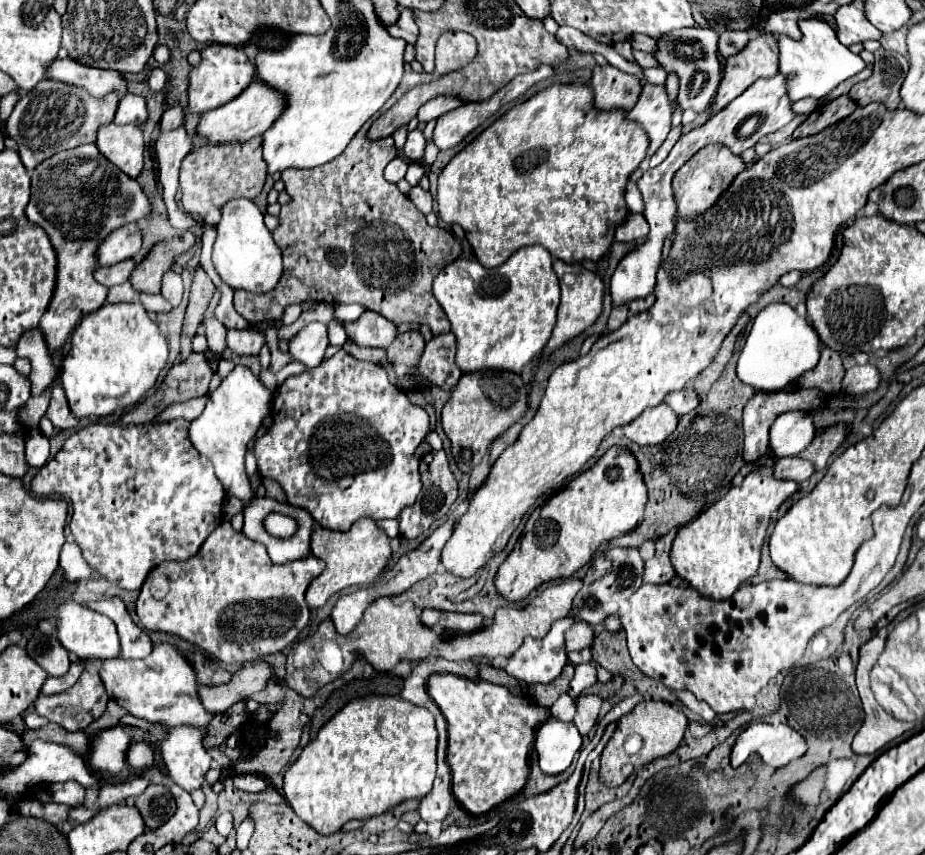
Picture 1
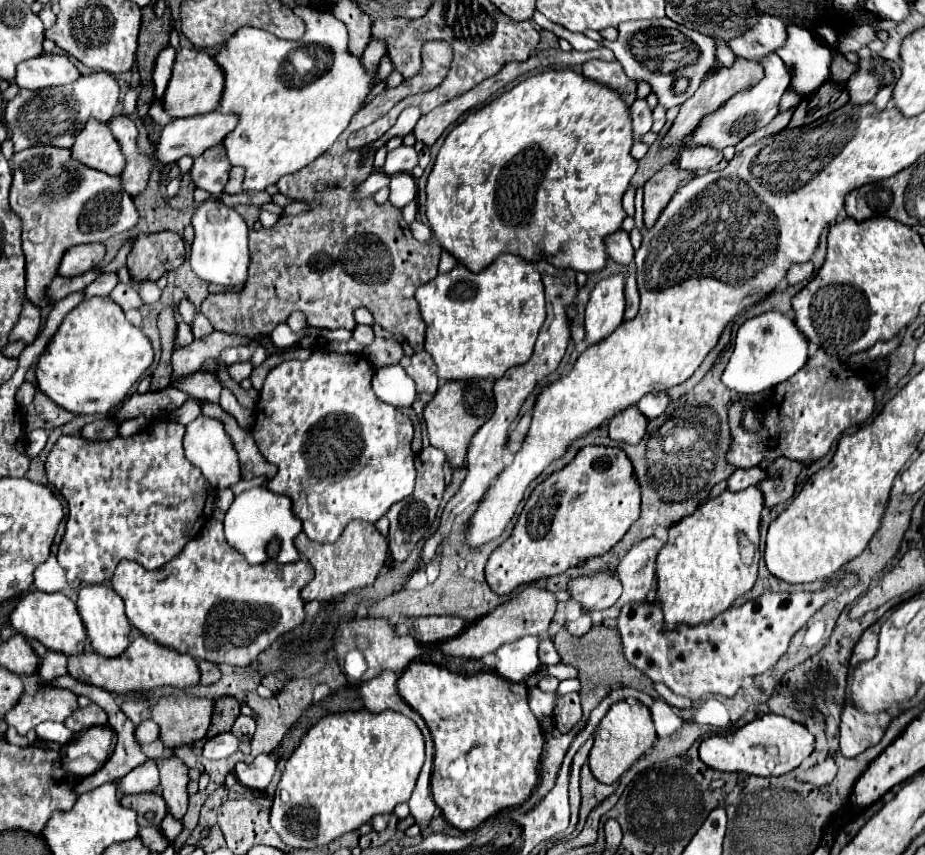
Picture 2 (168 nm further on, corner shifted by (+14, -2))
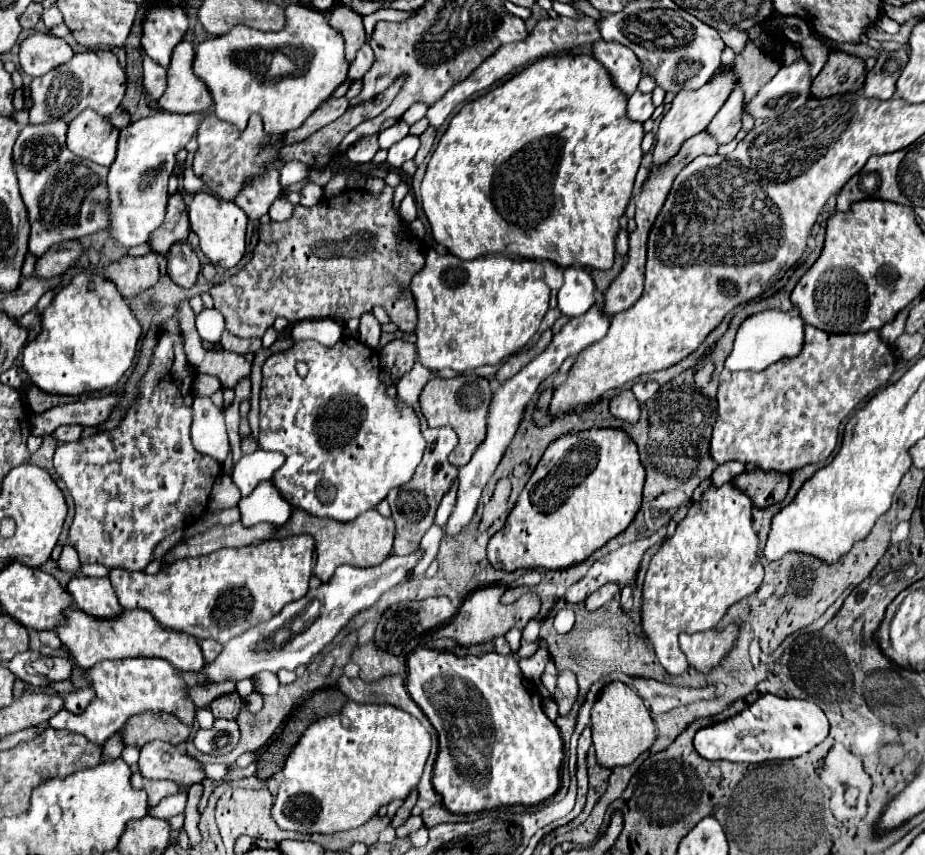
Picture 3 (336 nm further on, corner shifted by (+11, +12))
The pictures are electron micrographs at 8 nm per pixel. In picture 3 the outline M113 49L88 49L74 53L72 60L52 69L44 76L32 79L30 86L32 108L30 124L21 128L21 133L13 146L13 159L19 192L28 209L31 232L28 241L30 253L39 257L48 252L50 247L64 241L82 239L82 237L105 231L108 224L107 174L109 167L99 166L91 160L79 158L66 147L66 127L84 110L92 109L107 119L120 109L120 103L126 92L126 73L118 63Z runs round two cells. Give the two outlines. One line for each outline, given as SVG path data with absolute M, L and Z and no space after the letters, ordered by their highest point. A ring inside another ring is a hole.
M88 49L74 53L68 63L61 64L44 76L32 79L30 124L40 125L53 120L69 124L87 109L109 119L114 111L120 109L127 88L125 69L118 62L113 49Z
M60 120L26 125L13 146L19 192L31 224L28 249L37 257L55 244L105 231L108 224L106 180L109 167L69 152L65 142L66 127L67 124Z

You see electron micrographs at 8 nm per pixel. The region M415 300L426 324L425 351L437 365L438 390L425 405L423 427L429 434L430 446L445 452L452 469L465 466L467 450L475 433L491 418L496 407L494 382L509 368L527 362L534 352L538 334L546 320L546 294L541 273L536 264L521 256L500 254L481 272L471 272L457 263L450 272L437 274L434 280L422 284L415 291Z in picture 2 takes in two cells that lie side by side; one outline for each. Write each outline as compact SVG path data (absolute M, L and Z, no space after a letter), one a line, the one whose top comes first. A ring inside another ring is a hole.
M510 253L500 254L491 265L477 273L457 263L450 272L438 273L434 280L422 284L415 291L414 298L426 324L424 349L437 365L439 384L469 378L497 381L509 368L531 358L546 320L546 294L541 273L537 271L536 264Z
M469 378L463 381L445 381L438 385L431 401L425 405L423 427L429 434L430 446L445 452L452 469L465 466L467 450L475 433L491 418L496 407L494 401L495 379Z

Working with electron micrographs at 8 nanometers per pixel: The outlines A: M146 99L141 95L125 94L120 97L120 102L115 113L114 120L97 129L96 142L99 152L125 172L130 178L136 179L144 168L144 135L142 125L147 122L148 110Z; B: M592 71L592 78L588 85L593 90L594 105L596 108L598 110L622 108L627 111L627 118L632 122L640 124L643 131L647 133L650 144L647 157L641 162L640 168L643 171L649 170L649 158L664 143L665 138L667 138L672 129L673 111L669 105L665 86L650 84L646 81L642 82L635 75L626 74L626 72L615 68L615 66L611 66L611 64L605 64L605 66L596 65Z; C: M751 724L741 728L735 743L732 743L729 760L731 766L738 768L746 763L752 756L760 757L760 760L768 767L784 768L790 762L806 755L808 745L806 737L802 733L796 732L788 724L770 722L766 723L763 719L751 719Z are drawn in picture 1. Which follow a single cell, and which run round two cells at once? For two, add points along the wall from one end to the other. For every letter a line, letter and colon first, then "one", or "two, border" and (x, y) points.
A: two, border (112, 122), (117, 124), (134, 124), (141, 127)
B: two, border (643, 82), (636, 104), (627, 112)
C: one

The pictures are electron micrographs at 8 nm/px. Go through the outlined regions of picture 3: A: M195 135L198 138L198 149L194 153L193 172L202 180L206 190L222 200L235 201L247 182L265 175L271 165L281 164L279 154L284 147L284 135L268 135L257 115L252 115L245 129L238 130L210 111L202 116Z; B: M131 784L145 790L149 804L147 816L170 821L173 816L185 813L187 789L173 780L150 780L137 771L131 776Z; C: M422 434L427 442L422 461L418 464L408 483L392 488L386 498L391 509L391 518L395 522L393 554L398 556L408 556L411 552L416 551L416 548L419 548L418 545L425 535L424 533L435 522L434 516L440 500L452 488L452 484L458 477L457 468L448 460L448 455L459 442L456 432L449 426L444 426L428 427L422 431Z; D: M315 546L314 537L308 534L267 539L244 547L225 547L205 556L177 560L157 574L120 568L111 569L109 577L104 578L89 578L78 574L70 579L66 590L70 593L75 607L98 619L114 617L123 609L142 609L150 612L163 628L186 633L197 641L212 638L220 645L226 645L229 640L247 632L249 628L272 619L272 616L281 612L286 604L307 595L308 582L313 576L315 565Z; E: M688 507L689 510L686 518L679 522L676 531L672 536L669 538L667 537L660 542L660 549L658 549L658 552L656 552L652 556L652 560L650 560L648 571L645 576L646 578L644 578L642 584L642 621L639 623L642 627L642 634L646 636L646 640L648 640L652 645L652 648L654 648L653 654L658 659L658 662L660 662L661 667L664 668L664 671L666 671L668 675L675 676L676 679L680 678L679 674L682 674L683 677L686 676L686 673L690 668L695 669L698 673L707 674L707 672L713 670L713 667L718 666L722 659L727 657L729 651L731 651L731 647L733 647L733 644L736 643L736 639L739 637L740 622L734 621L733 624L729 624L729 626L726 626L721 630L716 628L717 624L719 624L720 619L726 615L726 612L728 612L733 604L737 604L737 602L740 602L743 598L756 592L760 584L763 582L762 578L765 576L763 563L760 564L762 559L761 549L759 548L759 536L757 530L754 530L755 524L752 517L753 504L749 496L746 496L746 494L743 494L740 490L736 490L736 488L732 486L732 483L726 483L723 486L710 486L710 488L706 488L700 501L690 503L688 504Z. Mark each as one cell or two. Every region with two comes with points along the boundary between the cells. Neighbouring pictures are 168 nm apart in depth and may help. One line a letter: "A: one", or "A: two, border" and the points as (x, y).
A: one
B: two, border (179, 786), (176, 793), (166, 795), (149, 807)
C: one
D: two, border (109, 577), (108, 579), (117, 602), (123, 608)
E: two, border (715, 628), (691, 634), (684, 632), (679, 637), (680, 648), (690, 667)

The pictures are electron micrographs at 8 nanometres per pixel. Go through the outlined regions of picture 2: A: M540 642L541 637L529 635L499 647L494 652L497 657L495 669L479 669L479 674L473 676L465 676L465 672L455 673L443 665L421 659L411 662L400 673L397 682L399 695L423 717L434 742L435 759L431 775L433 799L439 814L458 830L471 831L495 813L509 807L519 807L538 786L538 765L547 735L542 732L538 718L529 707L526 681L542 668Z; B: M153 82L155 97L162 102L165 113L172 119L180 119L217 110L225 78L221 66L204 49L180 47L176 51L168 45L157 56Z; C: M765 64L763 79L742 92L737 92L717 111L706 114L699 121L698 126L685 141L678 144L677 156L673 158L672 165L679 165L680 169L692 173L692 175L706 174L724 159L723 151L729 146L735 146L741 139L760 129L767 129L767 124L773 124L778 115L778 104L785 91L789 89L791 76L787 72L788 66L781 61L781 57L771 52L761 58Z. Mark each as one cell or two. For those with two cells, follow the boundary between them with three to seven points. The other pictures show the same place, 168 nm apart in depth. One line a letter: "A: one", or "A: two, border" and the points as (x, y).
A: two, border (493, 671), (510, 681), (525, 683)
B: two, border (176, 51), (171, 75), (163, 92), (162, 101)
C: two, border (721, 151), (706, 145), (685, 148), (679, 156), (678, 164)

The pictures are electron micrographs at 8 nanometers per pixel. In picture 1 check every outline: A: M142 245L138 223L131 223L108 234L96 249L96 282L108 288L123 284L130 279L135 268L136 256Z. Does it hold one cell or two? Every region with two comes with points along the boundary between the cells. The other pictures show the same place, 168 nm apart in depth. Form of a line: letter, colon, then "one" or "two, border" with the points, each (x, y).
A: two, border (133, 259), (123, 259), (113, 265), (98, 267)

